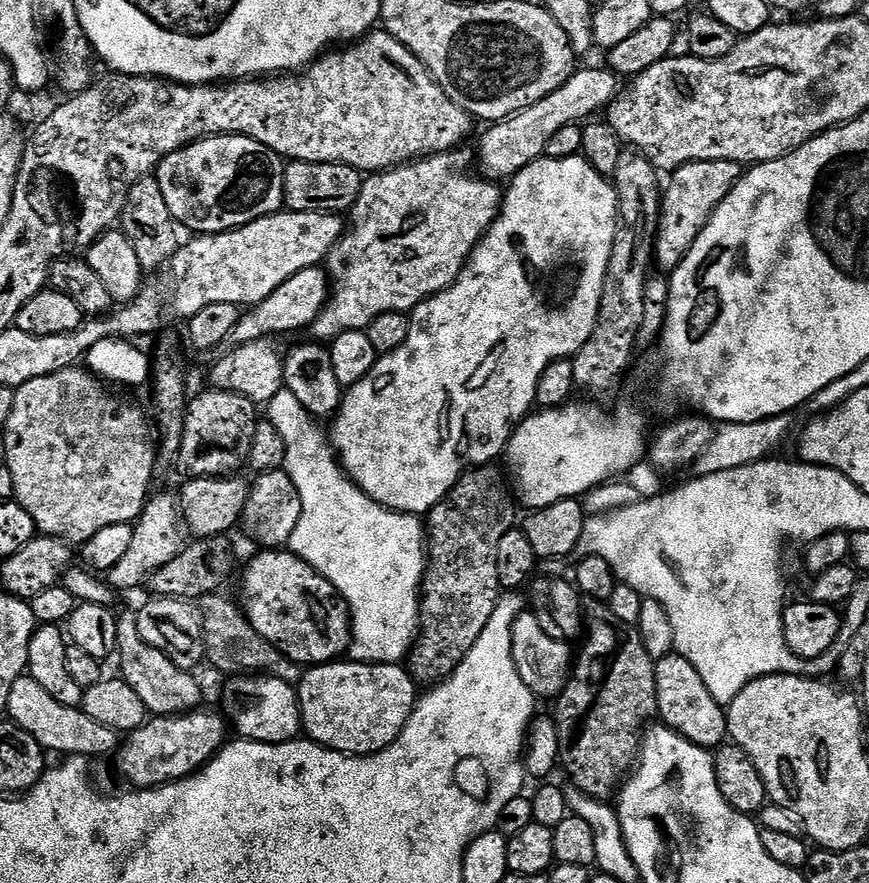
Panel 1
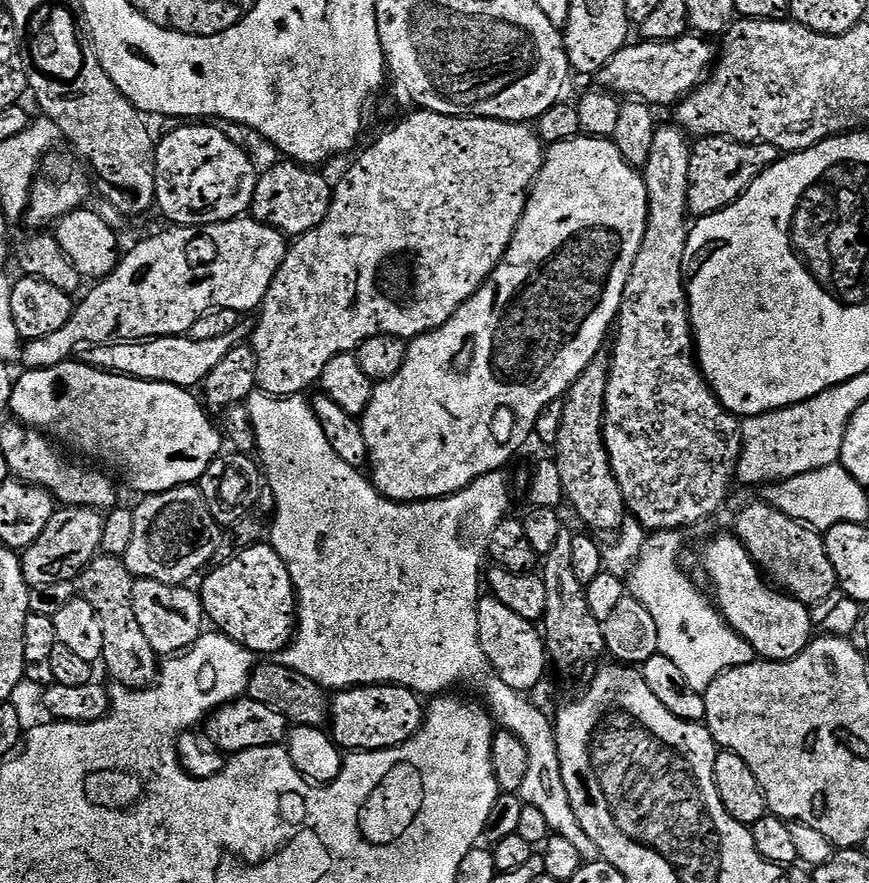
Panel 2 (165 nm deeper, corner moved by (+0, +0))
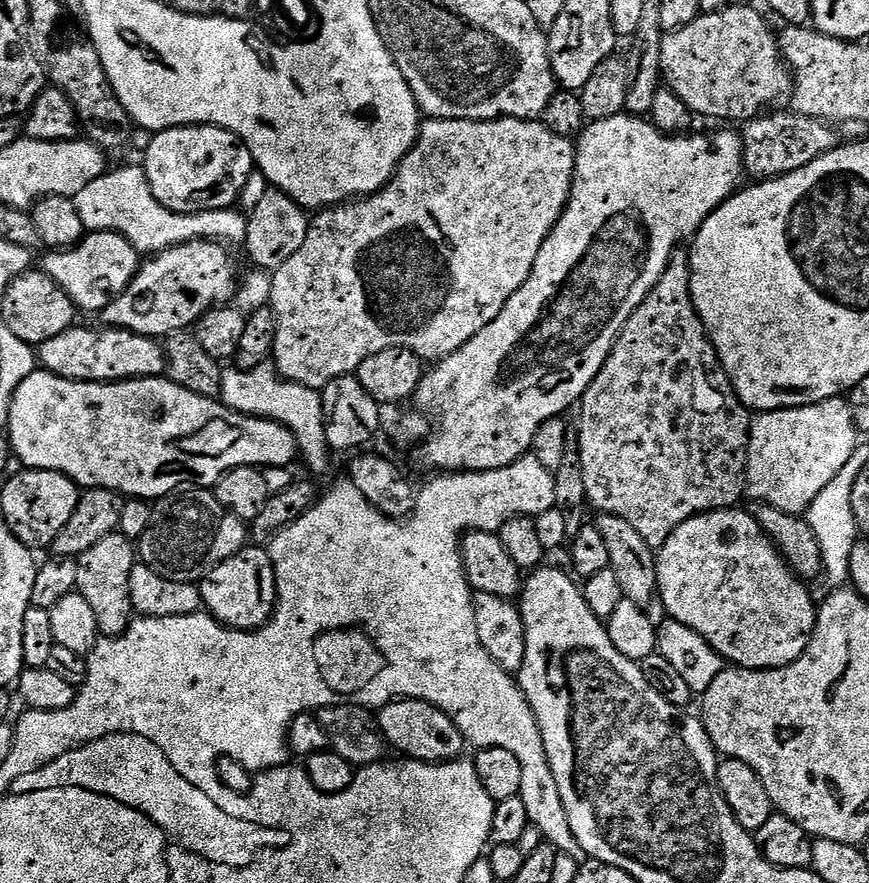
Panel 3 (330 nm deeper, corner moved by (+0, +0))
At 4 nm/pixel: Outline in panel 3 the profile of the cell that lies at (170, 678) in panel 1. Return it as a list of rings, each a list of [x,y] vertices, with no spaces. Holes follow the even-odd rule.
[[[119,531],[111,532],[102,542],[90,546],[76,560],[78,582],[76,592],[90,602],[94,618],[105,637],[120,636],[127,630],[134,619],[134,609],[130,598],[130,574],[138,562],[138,552],[133,541],[120,535]]]

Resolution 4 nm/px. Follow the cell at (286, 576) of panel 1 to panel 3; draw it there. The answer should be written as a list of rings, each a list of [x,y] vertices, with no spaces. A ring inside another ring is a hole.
[[[245,546],[241,552],[211,568],[199,581],[200,599],[207,615],[221,626],[237,632],[255,632],[272,619],[276,608],[276,575],[272,558],[260,546]]]

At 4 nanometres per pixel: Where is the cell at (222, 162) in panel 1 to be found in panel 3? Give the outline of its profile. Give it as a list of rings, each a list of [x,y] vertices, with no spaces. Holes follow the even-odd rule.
[[[213,124],[166,128],[163,132],[155,133],[149,148],[142,154],[142,160],[154,198],[158,198],[158,202],[166,210],[191,216],[199,212],[232,208],[241,199],[247,178],[254,171],[252,156],[243,143],[232,132],[215,128]]]

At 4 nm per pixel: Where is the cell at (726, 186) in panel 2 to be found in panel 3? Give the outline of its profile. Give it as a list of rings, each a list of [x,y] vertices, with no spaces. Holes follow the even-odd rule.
[[[795,110],[768,115],[753,118],[743,125],[744,172],[756,176],[752,178],[775,178],[802,170],[802,166],[810,166],[810,162],[838,147],[837,129],[823,120],[801,116]]]

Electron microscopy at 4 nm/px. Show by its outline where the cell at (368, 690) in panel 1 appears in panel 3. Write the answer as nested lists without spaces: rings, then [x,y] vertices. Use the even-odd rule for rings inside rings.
[[[393,700],[378,712],[380,733],[385,741],[397,748],[397,753],[410,760],[421,760],[427,764],[446,764],[450,760],[461,759],[465,755],[464,735],[454,726],[447,714],[425,700]]]

